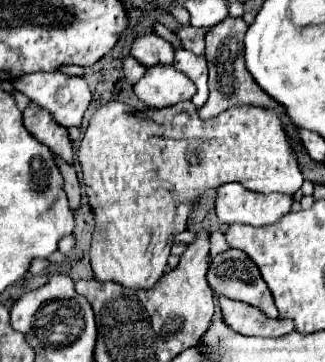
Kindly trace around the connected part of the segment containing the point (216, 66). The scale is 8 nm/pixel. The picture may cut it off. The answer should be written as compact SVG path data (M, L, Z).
M227 17L225 21L217 23L215 27L211 27L205 35L207 41L207 63L209 63L209 99L207 103L199 109L199 117L201 119L213 119L219 113L223 113L225 109L231 107L239 107L239 105L255 105L255 107L263 107L267 111L277 113L281 119L287 119L285 111L281 109L281 105L275 105L275 101L257 85L257 81L253 81L253 77L249 77L249 71L245 69L245 45L243 45L243 35L245 29L249 25L241 19L241 17Z

